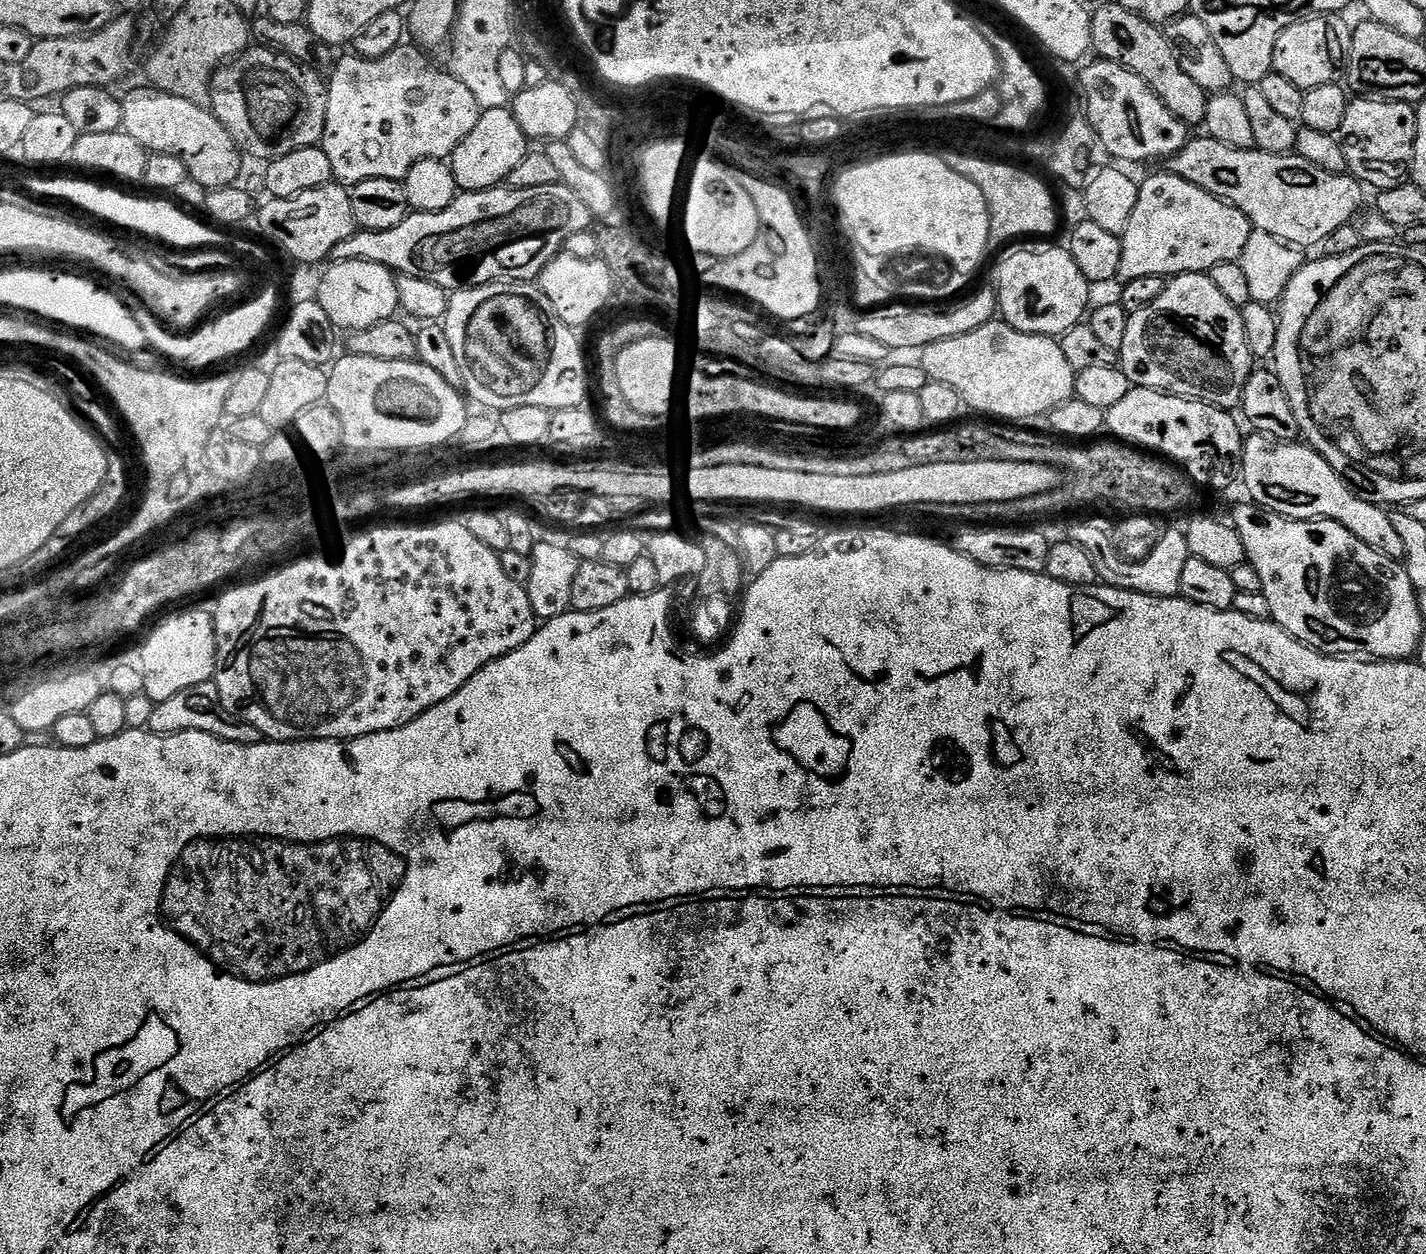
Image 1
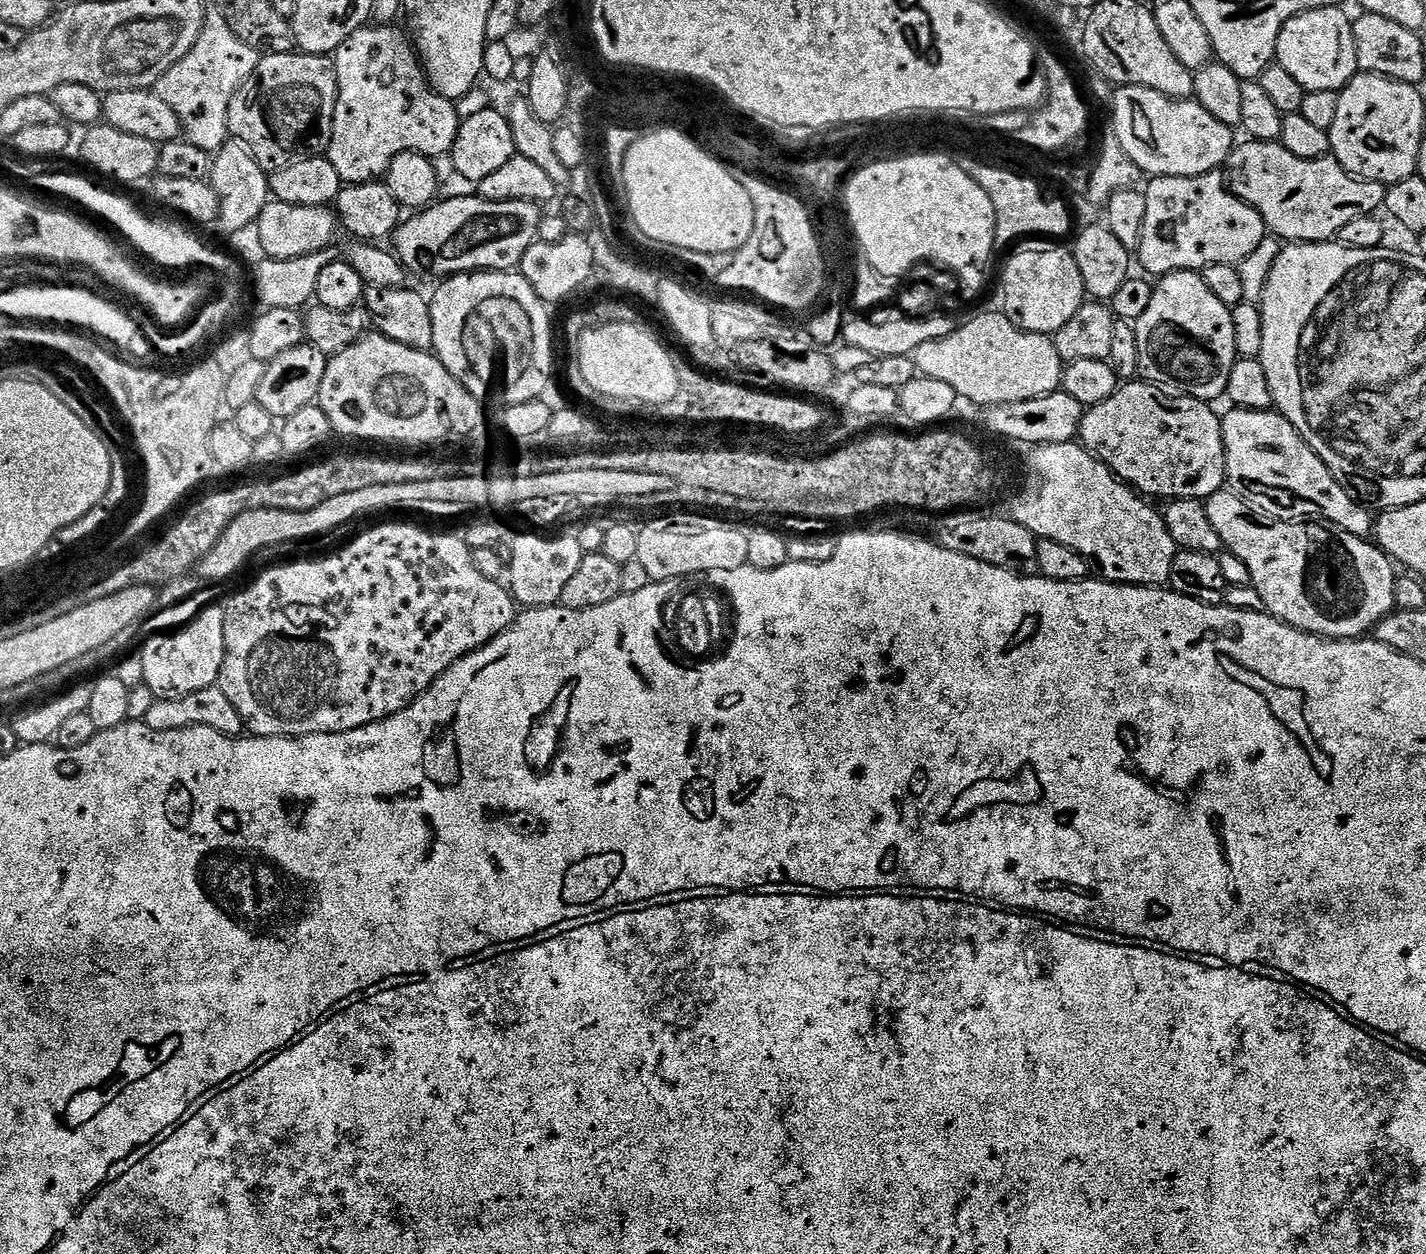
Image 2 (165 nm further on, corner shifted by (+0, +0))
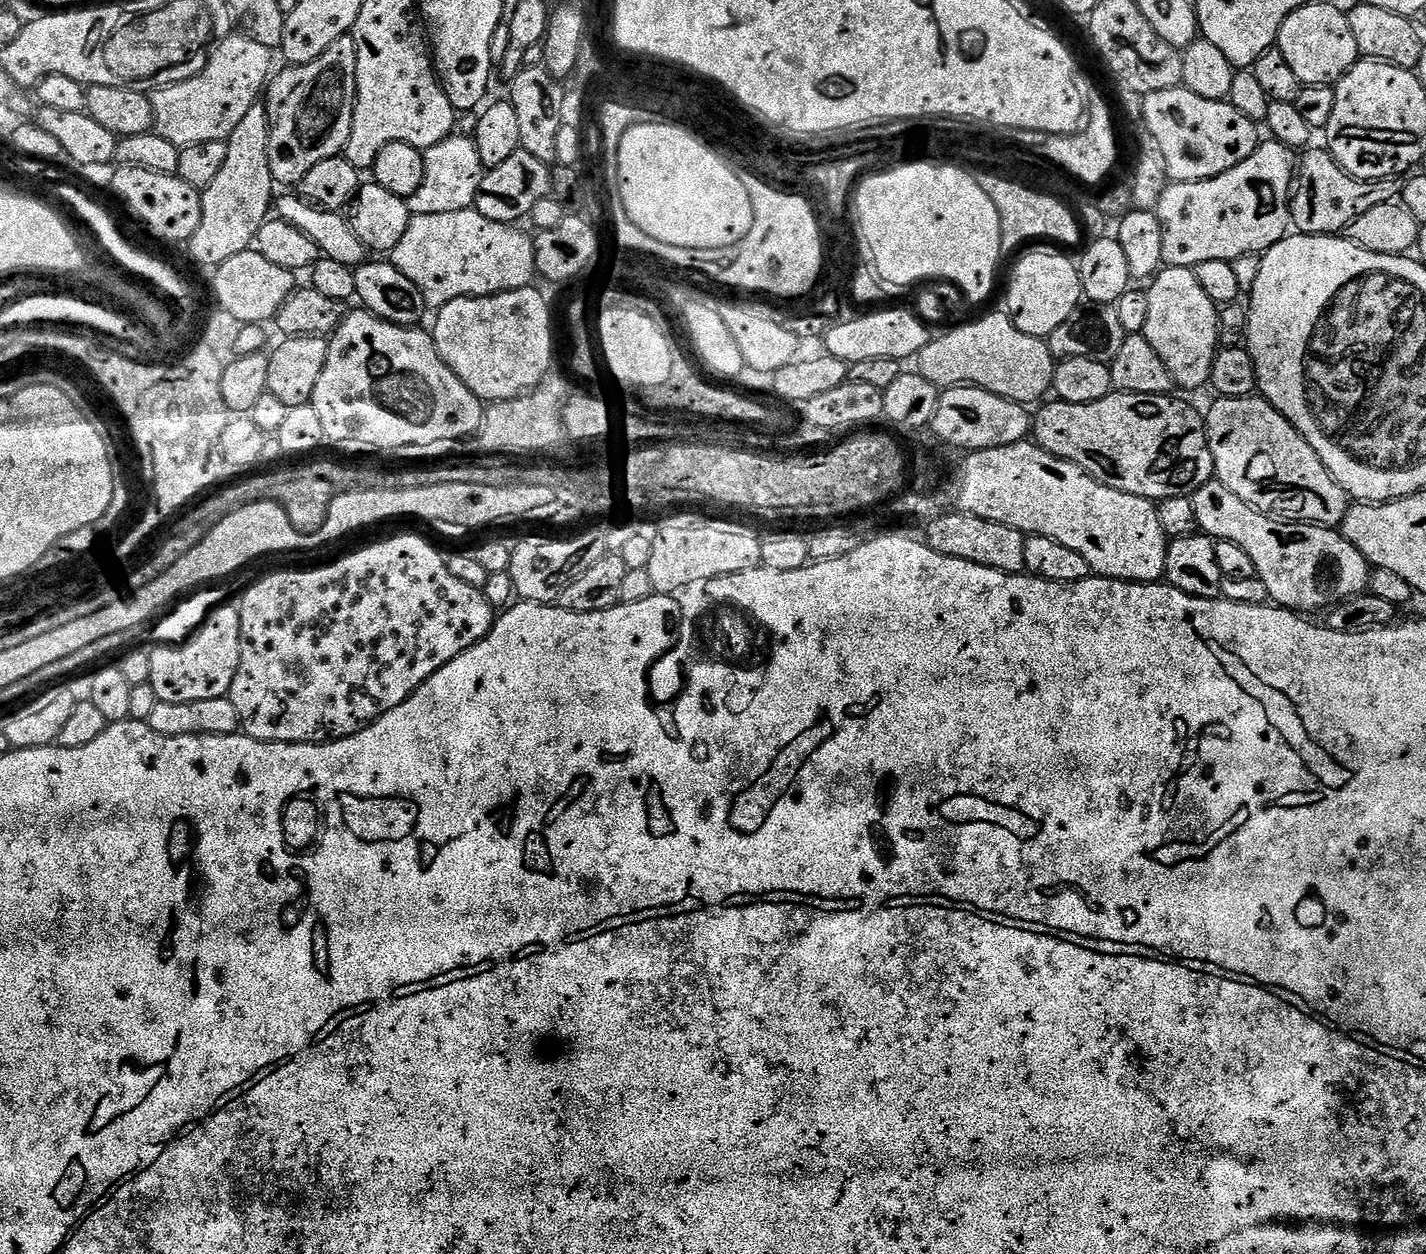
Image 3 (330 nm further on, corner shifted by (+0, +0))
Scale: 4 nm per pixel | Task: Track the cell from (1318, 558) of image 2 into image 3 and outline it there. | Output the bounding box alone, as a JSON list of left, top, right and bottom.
[1191,478,1368,614]

